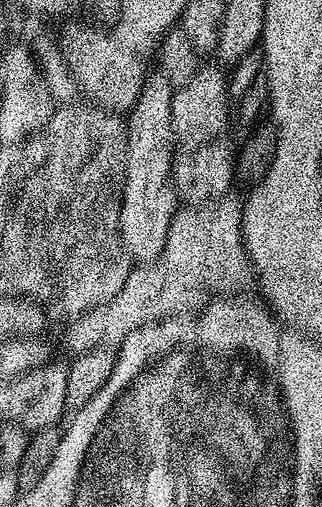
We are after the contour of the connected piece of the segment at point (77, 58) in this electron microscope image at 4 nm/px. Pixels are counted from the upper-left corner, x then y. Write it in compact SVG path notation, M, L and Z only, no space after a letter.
M66 26L60 31L60 43L72 78L93 105L111 112L129 112L134 107L147 80L148 70L128 47L121 46L112 35L94 26Z

